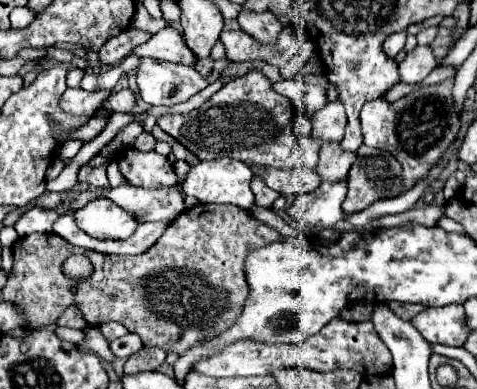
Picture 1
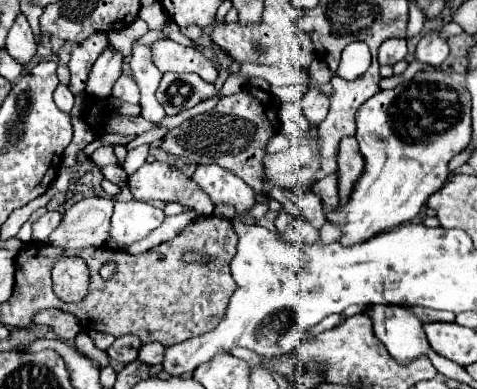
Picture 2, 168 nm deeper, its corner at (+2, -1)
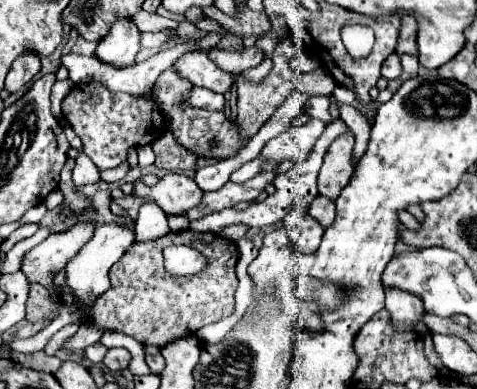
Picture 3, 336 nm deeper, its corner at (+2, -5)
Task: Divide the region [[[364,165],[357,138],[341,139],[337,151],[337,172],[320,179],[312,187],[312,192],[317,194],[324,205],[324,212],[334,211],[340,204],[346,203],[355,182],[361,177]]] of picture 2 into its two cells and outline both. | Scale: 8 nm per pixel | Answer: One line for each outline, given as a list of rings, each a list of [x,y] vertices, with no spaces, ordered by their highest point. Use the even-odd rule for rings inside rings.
[[[345,137],[339,142],[337,151],[337,189],[340,204],[345,204],[352,193],[355,182],[361,177],[365,161],[358,148],[357,138]]]
[[[336,173],[329,174],[313,184],[312,192],[317,194],[324,205],[324,212],[334,211],[340,205]]]

